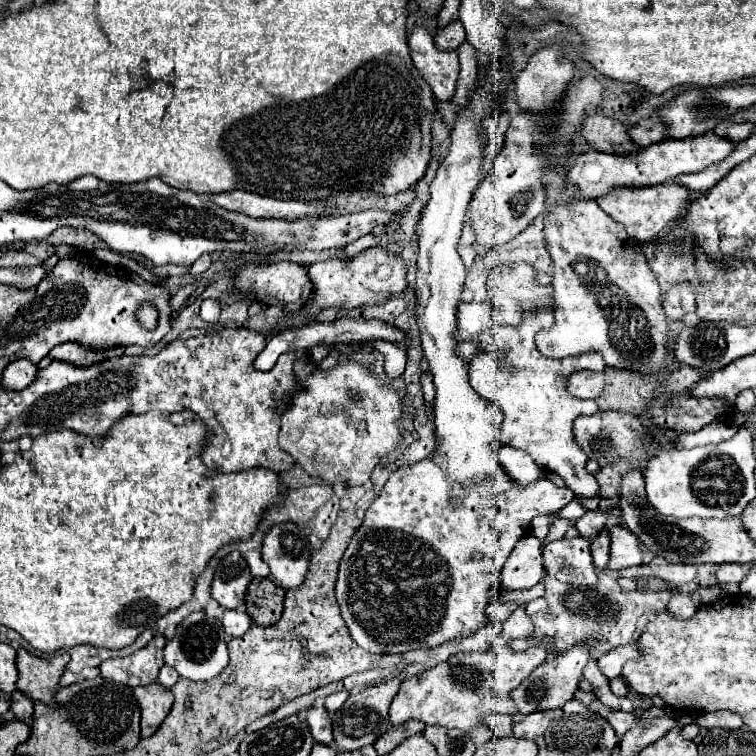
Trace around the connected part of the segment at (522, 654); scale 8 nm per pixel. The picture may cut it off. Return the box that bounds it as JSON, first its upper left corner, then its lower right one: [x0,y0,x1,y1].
[389,647,547,731]

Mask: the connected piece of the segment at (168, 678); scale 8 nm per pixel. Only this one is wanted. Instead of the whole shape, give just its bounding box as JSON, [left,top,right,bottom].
[157,665,179,687]

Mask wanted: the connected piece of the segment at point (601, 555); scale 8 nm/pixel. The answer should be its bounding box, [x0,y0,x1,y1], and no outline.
[591,531,609,571]

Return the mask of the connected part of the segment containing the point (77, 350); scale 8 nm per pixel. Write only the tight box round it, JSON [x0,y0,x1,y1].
[49,343,123,367]

